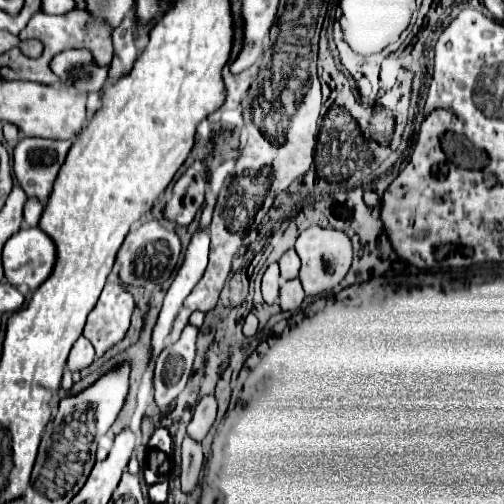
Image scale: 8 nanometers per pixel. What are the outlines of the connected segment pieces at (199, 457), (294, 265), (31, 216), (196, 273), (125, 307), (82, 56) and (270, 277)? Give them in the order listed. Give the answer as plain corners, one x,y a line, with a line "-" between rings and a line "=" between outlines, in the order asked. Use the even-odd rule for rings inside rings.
186,436
184,442
182,442
182,476
180,476
182,490
186,494
196,486
202,464
204,464
204,454
202,454
200,442
=
288,256
288,258
280,260
280,272
282,272
284,278
296,278
298,268
300,268
300,260
294,258
294,256
=
34,198
28,200
26,206
24,206
24,220
26,220
26,224
28,226
38,226
40,216
42,216
42,210
44,208
42,208
40,202
34,202
=
208,230
204,232
196,232
192,236
192,242
188,246
184,264
180,266
166,298
164,298
164,306
162,312
158,316
158,324
154,326
154,336
152,336
152,346
154,346
154,354
160,354
164,338
170,334
172,330
172,322
184,302
184,298
192,292
192,288
196,286
196,282
202,278
204,270
206,270
206,262
208,262
=
118,280
108,282
84,328
84,336
92,342
98,358
102,358
110,348
126,338
132,312
132,294
128,294
=
66,50
66,52
60,52
54,56
52,60
52,72
66,84
74,84
76,88
84,90
84,92
100,92
108,80
108,66
98,66
92,52
90,50
=
270,264
262,276
262,296
263,299
272,304
276,298
279,298
279,280
280,272
278,272
278,264

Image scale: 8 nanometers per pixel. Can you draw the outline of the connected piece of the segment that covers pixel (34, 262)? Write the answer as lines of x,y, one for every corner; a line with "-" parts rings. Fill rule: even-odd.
40,228
14,234
4,246
4,276
12,286
38,288
54,270
56,244

